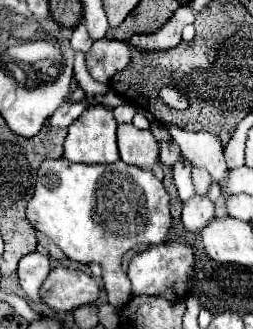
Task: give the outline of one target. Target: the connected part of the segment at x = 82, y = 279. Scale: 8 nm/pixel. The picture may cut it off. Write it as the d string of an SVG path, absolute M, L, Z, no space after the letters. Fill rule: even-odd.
M55 267L41 285L41 299L55 311L73 311L79 305L93 303L99 295L95 279L81 269Z

